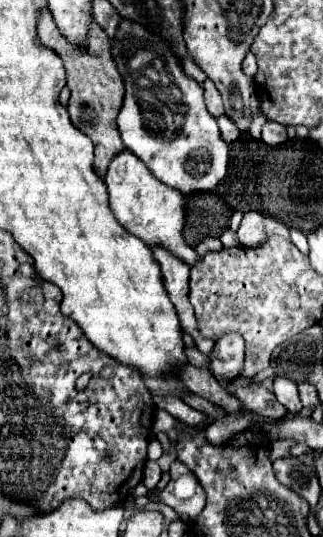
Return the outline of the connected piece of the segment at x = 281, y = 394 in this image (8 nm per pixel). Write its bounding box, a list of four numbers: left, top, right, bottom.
[274,378,302,414]

